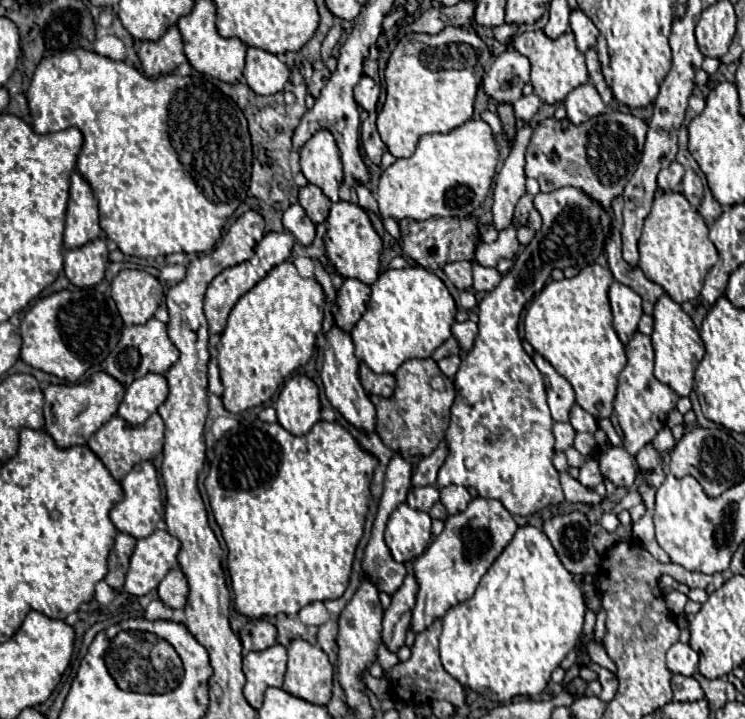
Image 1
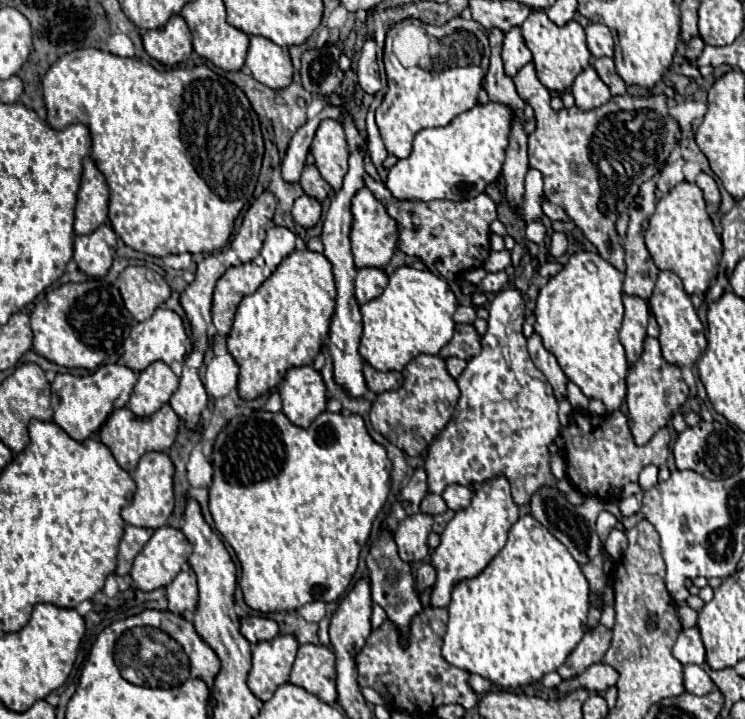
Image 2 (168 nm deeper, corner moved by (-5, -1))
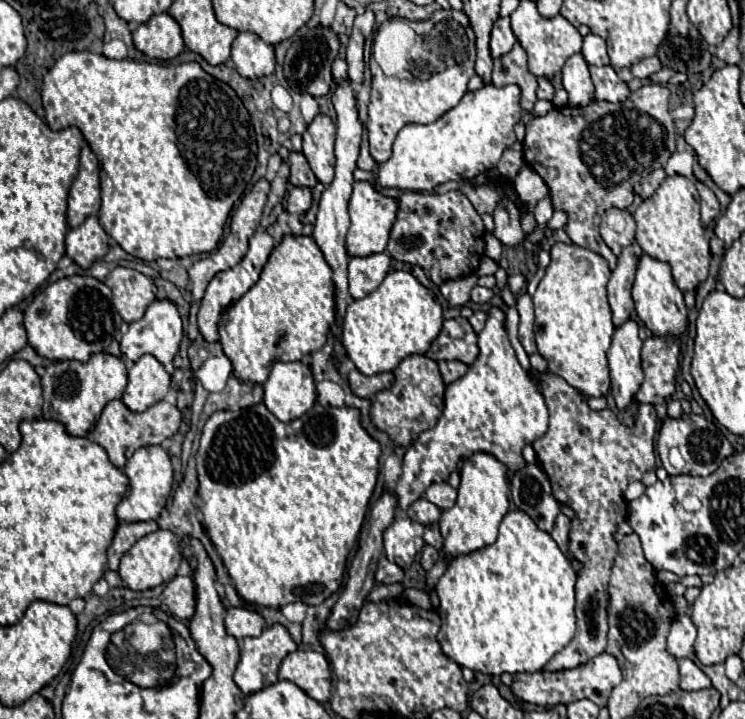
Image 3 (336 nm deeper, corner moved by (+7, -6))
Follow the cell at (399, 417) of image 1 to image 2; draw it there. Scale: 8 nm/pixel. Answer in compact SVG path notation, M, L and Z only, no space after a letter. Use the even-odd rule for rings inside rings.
M418 355L402 371L404 385L398 391L386 391L376 397L370 411L372 427L390 443L402 449L408 457L422 455L428 445L442 433L452 419L460 397L456 381L446 371L446 363L436 355Z

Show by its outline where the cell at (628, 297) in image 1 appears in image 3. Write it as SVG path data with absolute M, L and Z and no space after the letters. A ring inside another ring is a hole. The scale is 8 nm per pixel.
M628 320L616 328L608 350L608 368L612 378L612 396L618 410L626 410L634 402L634 394L644 382L640 348L642 340L638 338L636 322Z

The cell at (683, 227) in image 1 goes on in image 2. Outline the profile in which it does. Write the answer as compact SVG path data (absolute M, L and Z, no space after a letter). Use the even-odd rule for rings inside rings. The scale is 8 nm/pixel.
M680 183L668 191L656 205L646 231L646 247L656 267L676 273L688 295L704 295L710 283L718 275L718 263L722 259L722 241L714 231L714 225L706 213L702 191L694 183Z

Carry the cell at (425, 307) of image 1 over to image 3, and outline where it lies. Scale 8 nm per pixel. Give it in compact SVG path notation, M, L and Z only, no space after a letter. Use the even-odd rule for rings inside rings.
M392 270L384 282L366 298L354 300L344 314L342 346L356 368L366 374L392 372L402 358L410 354L426 354L432 340L442 330L442 306L430 292L404 270Z

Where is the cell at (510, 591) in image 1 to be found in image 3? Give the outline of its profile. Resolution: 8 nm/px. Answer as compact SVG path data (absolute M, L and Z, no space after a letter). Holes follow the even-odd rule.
M510 510L500 524L496 542L470 554L458 554L436 584L442 618L438 640L444 654L460 666L496 676L502 672L514 674L542 670L576 633L575 583L572 562L552 536L540 530L522 510Z

